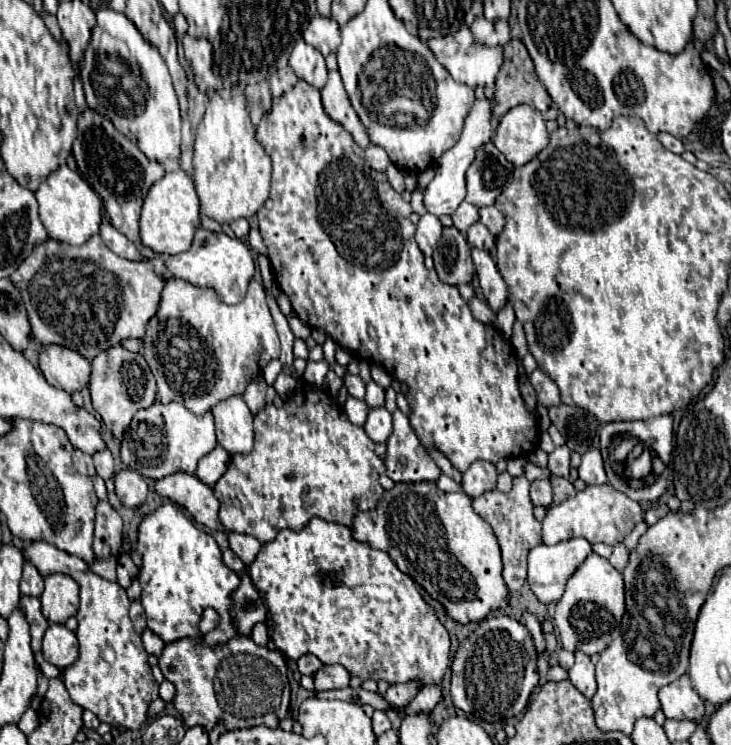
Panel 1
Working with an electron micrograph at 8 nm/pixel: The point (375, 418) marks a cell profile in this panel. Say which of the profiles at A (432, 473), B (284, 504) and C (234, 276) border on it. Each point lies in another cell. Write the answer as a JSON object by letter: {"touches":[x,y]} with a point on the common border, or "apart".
{"A":{"touches":[392,429]},"B":{"touches":[368,436]},"C":"apart"}

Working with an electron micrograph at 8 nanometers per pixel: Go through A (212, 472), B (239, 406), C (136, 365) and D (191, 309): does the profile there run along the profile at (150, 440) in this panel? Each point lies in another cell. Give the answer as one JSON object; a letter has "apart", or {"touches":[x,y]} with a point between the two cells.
{"A":{"touches":[203,457]},"B":{"touches":[214,427]},"C":{"touches":[134,415]},"D":{"touches":[184,405]}}

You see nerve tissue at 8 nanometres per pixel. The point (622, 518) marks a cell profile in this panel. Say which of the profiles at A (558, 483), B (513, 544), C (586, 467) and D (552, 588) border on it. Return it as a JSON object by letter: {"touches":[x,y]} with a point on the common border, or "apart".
{"A":{"touches":[565,499]},"B":{"touches":[541,531]},"C":{"touches":[597,484]},"D":{"touches":[568,539]}}

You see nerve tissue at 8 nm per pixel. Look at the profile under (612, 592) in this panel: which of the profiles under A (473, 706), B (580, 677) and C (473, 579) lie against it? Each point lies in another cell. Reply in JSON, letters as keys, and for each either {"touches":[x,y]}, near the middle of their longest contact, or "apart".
{"A":"apart","B":{"touches":[582,651]},"C":"apart"}

